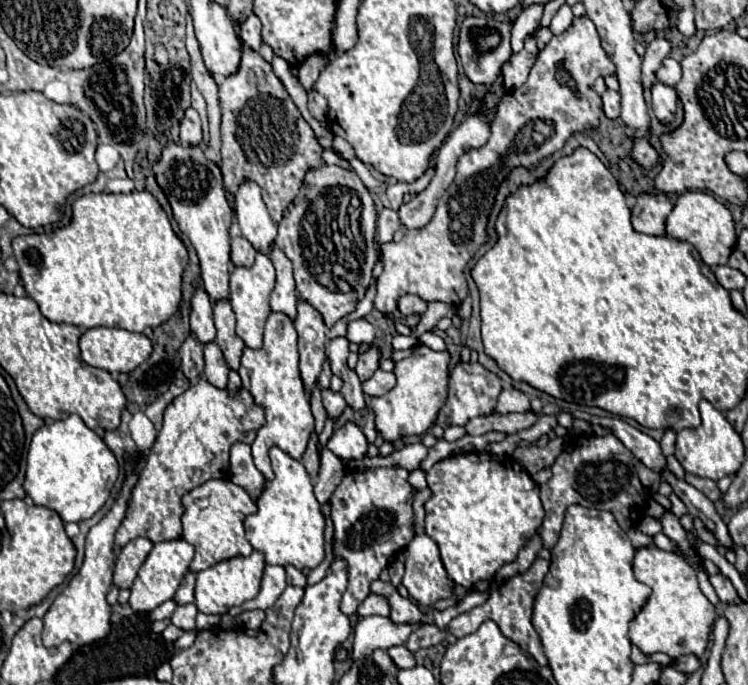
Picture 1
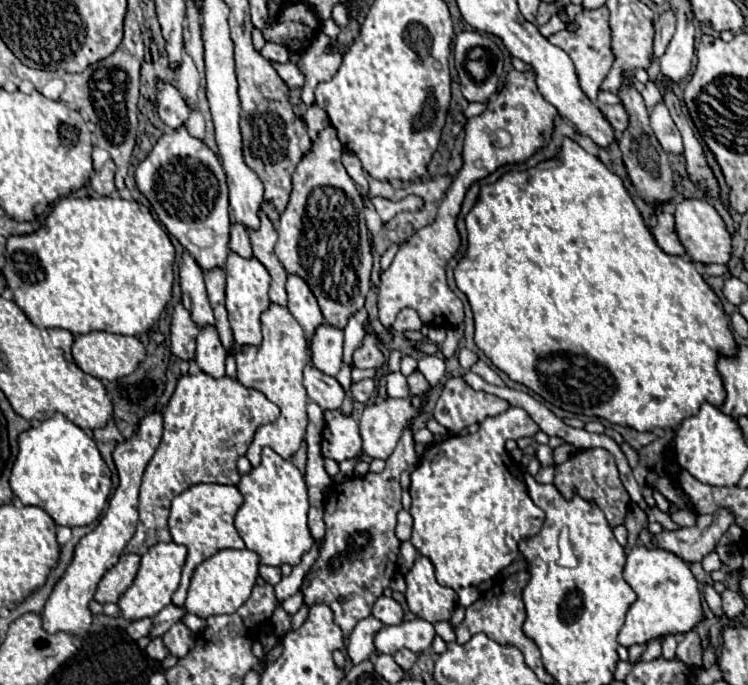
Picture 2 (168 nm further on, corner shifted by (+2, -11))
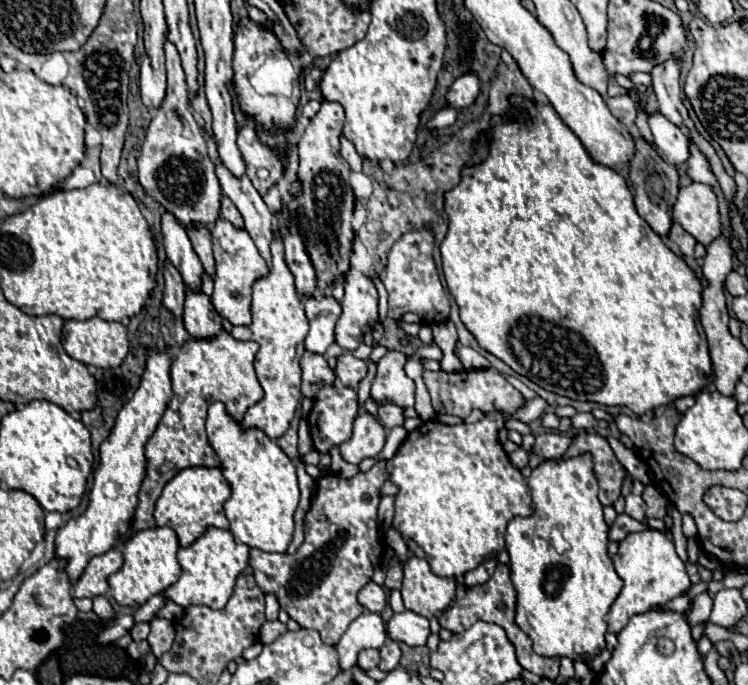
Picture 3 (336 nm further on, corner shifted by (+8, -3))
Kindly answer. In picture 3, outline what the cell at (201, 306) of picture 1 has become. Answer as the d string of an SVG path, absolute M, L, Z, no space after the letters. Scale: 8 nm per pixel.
M164 212L162 214L162 234L164 234L164 248L168 254L168 260L182 274L186 288L192 288L192 292L200 292L204 270L188 240L186 228L182 228L172 214Z

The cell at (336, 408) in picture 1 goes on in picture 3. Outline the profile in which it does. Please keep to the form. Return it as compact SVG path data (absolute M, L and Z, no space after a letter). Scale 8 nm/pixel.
M304 352L300 358L300 366L302 366L302 380L308 384L324 384L324 386L332 386L336 380L334 370L328 366L326 358L320 354L312 354L312 352Z

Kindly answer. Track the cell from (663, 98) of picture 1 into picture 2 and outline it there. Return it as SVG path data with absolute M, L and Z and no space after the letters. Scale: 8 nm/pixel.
M664 102L656 104L654 110L650 112L650 126L652 126L652 130L654 130L656 138L658 138L658 142L662 144L662 148L664 148L666 152L676 154L676 156L684 154L682 136L680 136L676 124L672 122L670 112L668 112L668 108L666 108Z

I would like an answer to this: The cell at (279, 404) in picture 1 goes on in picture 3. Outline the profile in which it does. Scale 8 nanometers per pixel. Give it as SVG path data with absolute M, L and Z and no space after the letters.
M280 236L272 242L272 268L266 278L260 278L252 286L252 326L234 326L232 336L242 342L256 342L260 350L254 358L256 378L264 388L264 400L248 408L240 426L244 430L258 428L272 440L278 440L294 418L300 404L300 356L304 354L304 336L308 332L308 320L304 316L304 304L294 288L294 278L284 262L284 248Z

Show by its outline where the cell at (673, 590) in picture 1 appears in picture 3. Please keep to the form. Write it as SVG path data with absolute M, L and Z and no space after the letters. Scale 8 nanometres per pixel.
M646 530L646 532L634 532L628 534L616 552L614 568L618 576L624 580L624 588L618 594L616 602L612 604L606 620L608 620L608 632L618 634L622 628L626 628L628 620L636 614L644 614L648 610L654 610L658 604L666 604L672 598L678 598L690 590L690 578L686 574L684 562L678 558L674 550L674 542L670 536Z

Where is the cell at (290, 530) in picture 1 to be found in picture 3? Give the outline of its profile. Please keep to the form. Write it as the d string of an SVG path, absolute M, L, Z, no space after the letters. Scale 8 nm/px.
M222 402L210 406L206 430L212 448L222 460L222 474L232 488L232 496L224 504L224 510L234 540L264 552L286 552L294 536L294 512L300 498L296 466L262 430L240 430L240 424L234 424L224 412Z

